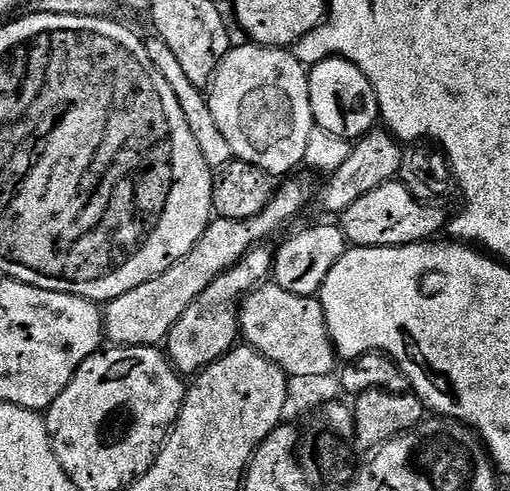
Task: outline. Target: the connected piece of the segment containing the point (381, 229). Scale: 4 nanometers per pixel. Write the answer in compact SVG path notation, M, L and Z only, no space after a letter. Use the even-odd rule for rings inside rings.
M400 181L384 183L379 189L371 189L371 193L363 193L355 205L340 212L339 219L346 240L353 247L405 247L408 243L424 243L440 236L437 234L447 227L443 208L422 201Z

